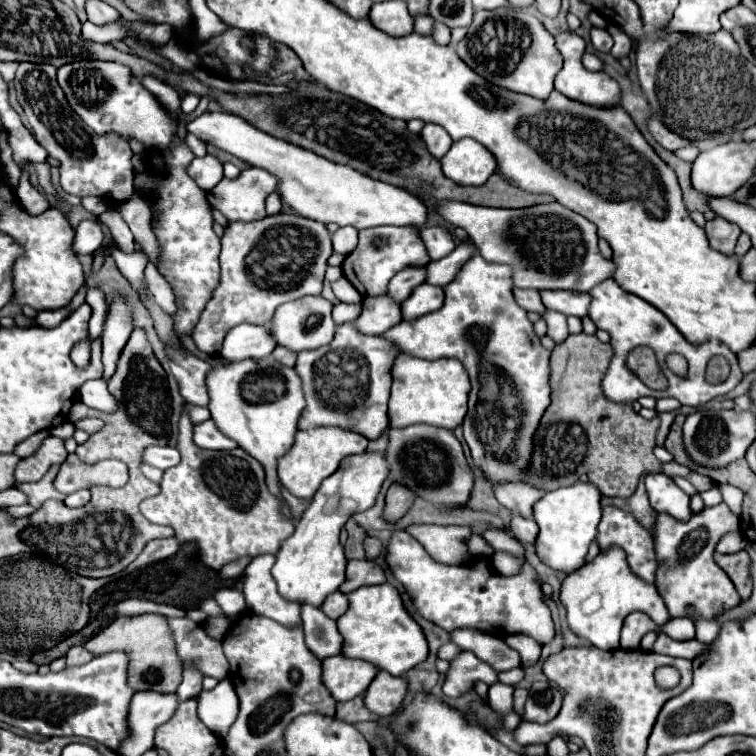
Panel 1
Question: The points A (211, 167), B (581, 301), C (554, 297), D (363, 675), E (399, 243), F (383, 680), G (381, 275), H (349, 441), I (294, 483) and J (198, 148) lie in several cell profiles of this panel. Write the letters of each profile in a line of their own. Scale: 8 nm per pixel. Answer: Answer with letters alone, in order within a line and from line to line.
A
B C
D
E G
F
H I
J

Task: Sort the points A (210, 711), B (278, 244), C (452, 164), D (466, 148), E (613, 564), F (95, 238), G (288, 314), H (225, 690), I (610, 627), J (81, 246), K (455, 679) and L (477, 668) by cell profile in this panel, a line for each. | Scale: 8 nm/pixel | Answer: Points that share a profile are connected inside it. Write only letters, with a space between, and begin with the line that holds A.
A H
B
C D
E I
F J
G
K L

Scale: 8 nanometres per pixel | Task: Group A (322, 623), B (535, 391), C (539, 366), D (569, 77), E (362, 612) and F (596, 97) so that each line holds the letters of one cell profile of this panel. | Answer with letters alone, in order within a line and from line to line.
A
B C
D F
E

